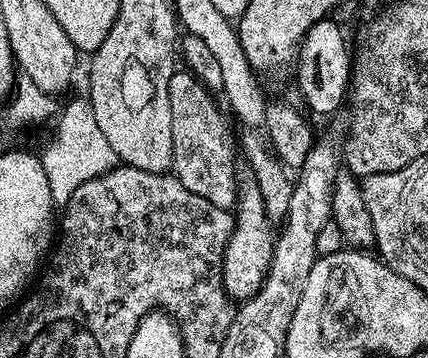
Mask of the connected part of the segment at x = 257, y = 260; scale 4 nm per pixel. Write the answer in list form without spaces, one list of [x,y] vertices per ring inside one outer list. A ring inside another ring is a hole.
[[[254,181],[244,182],[240,186],[233,214],[235,228],[223,254],[223,287],[232,300],[246,301],[259,292],[269,273],[277,235],[276,232],[271,232],[273,224],[265,213],[265,201],[262,200],[261,189]]]

